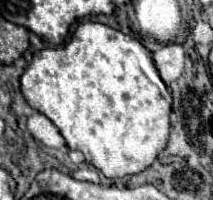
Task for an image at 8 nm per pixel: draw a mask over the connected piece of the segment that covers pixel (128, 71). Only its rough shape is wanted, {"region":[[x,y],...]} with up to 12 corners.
{"region":[[105,24],[35,52],[31,108],[107,178],[169,142],[151,52]]}

